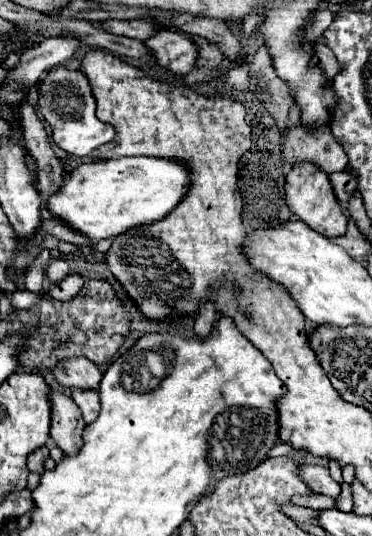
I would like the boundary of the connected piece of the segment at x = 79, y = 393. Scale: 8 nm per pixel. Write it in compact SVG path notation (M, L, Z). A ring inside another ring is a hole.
M72 390L72 400L80 406L86 424L90 424L94 418L98 418L100 402L98 402L96 390Z

